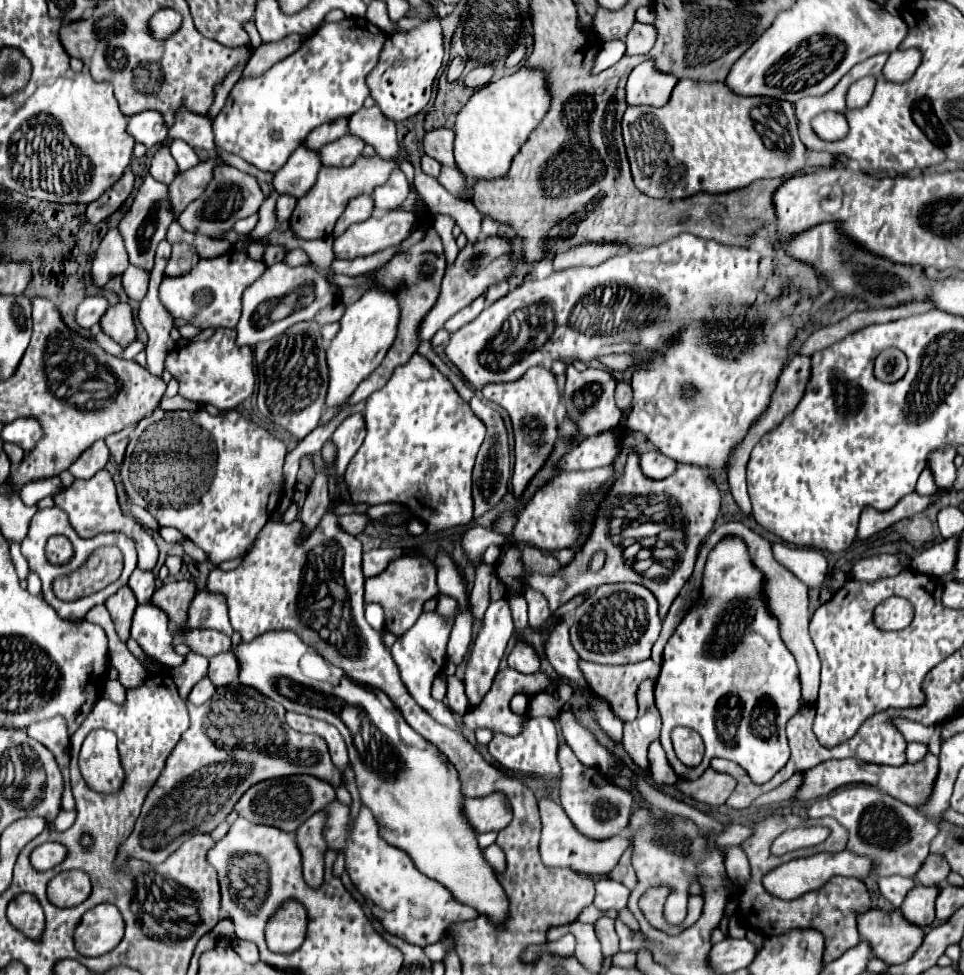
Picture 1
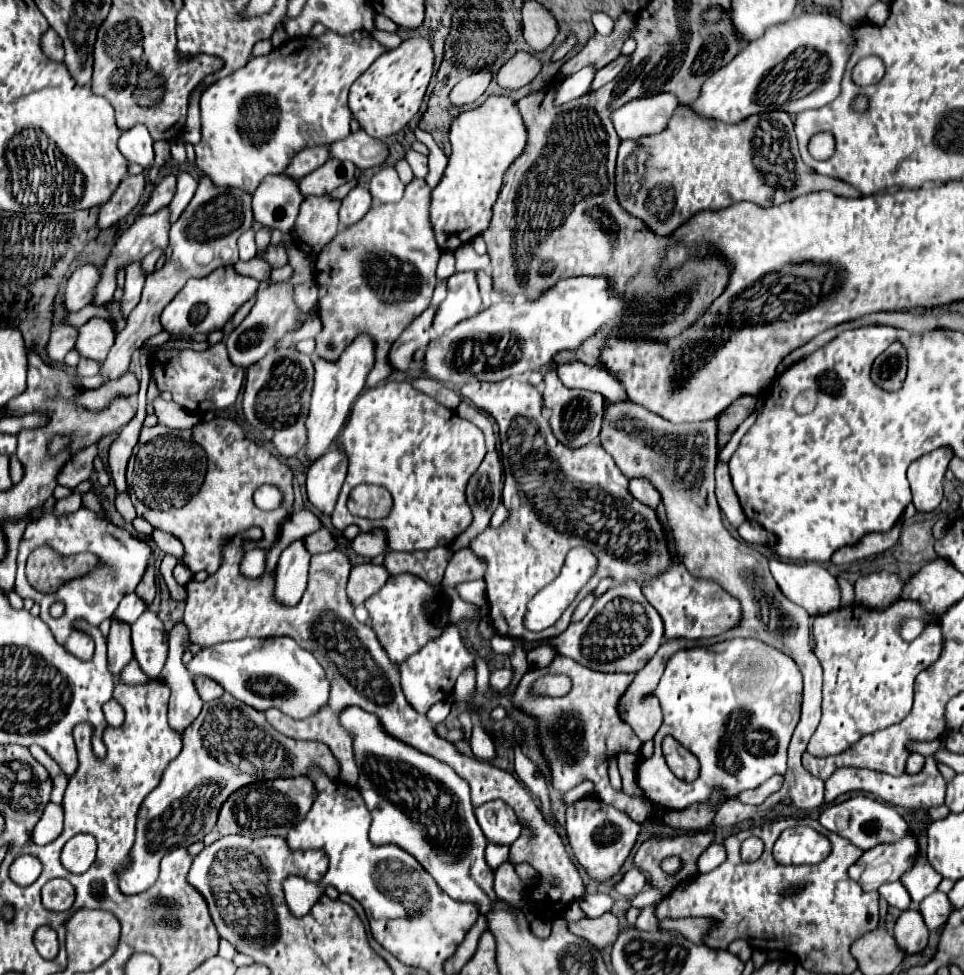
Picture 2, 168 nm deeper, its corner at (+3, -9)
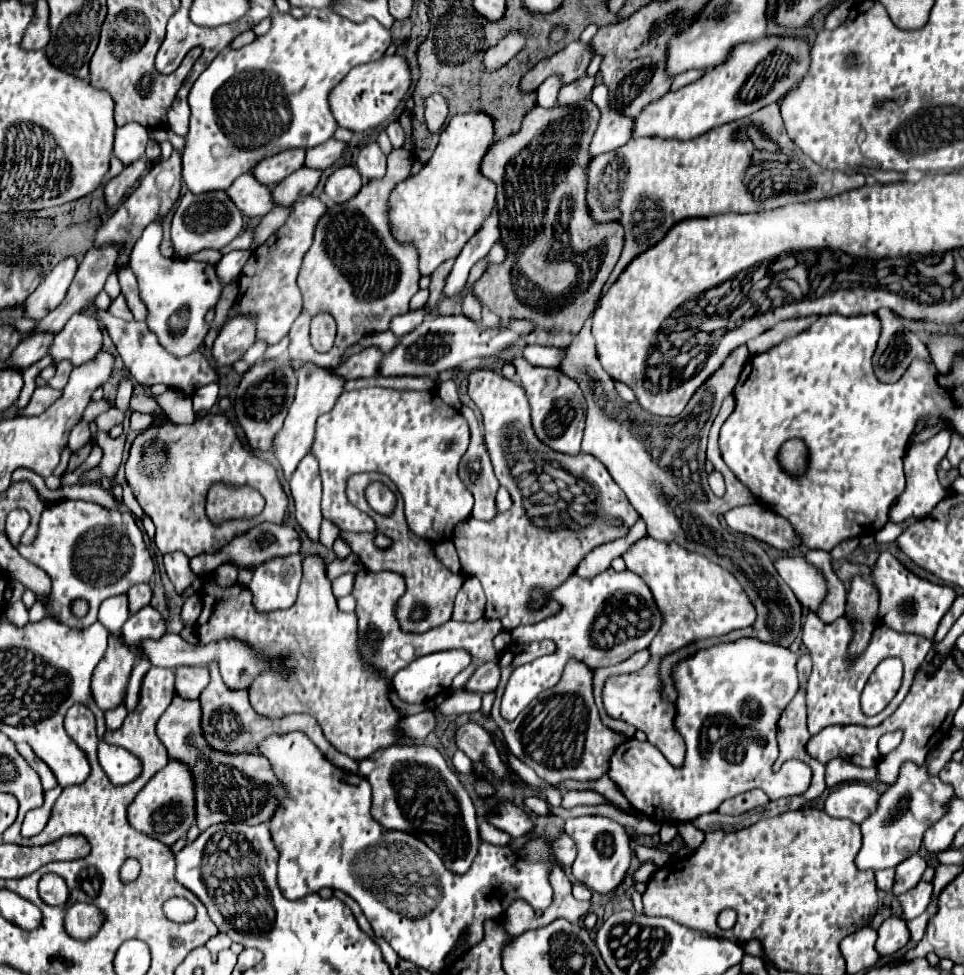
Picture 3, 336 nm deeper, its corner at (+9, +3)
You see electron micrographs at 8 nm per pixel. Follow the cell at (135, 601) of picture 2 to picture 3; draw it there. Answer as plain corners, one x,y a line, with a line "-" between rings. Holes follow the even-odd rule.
127,596
109,598
109,600
105,600
105,602
101,604
101,608
99,608
99,622
101,622
111,634
119,634
127,618
129,618

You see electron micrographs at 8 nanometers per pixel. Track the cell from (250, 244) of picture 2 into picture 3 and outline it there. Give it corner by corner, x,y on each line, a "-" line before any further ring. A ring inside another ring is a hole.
233,250
233,252
225,254
215,264
215,274
217,274
223,288
227,284
231,284
241,274
241,268
243,268
245,260
249,260
249,256
251,256
251,250

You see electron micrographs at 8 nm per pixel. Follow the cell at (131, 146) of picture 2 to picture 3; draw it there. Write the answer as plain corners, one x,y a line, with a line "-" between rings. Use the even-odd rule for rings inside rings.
125,124
115,130
115,142
113,142
113,156
123,162
123,166
129,166
131,162
143,158
145,146
147,146
147,130
139,124

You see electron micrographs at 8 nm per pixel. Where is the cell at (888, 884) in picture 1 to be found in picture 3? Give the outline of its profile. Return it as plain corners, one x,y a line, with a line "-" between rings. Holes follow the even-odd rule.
891,868
875,872
875,880
877,880
877,888
879,890
891,890
893,878
895,878
895,870
891,870

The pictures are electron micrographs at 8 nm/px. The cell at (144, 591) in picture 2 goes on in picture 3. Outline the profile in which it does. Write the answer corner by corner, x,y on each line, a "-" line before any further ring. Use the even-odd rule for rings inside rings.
135,584
131,586
131,590
127,592
127,598
129,598
129,614
135,614
139,612
143,606
149,604
151,600
151,588
147,584

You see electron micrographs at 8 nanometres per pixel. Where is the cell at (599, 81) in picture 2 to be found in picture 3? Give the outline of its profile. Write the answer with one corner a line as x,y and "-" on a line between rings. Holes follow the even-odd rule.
583,76
581,80
575,80
573,84
567,84
559,90
559,96
557,96
557,106
565,108
569,104
577,104
581,100
585,100
591,90
593,90
593,76

